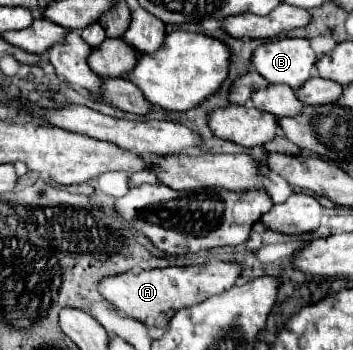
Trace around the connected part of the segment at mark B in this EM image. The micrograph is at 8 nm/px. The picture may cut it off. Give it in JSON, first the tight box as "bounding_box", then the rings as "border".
{"bounding_box":[251,37,317,89],"border":[[[283,37],[261,43],[253,51],[251,63],[269,83],[283,83],[291,89],[299,89],[303,81],[313,75],[317,55],[307,39]]]}

